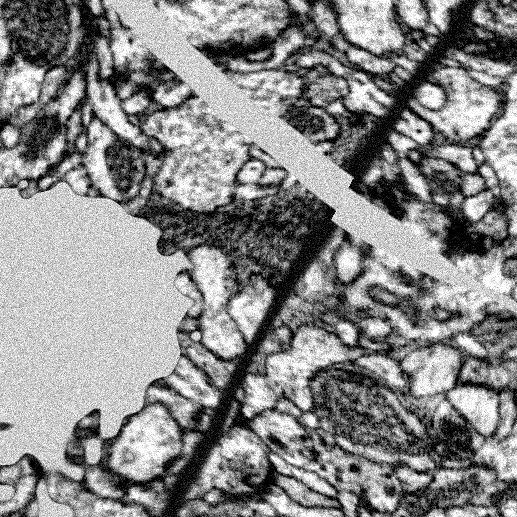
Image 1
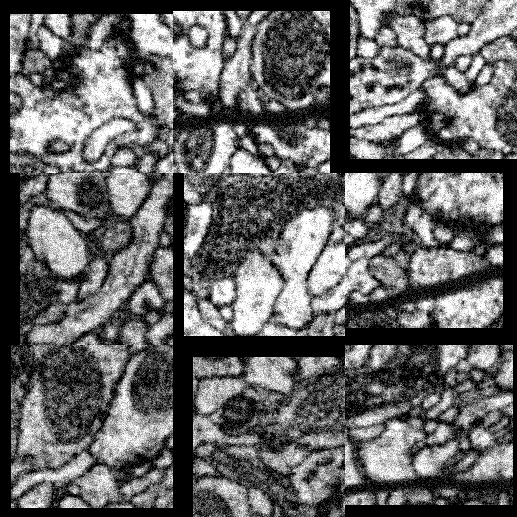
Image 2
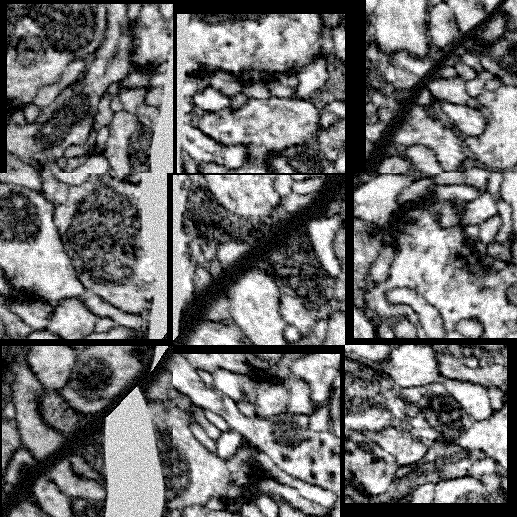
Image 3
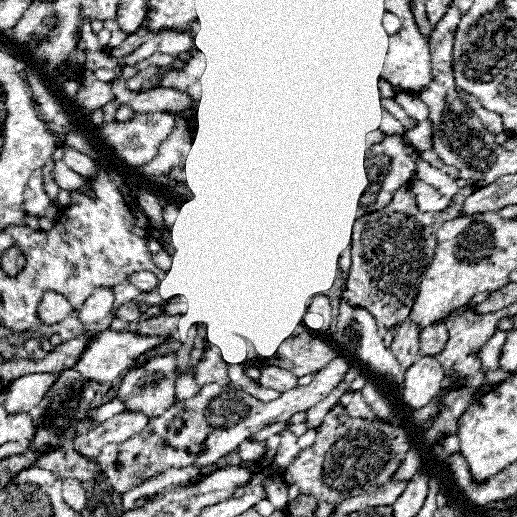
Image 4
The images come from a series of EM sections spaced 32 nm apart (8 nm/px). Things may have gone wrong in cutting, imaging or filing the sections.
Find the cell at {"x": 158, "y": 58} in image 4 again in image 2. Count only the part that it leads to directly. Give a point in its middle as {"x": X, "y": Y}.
{"x": 345, "y": 234}

